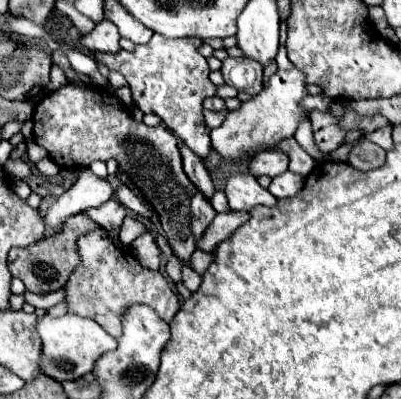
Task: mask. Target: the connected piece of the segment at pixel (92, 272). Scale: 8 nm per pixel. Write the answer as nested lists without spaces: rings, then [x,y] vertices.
[[[98,227],[82,235],[78,239],[78,255],[80,265],[64,285],[70,313],[94,319],[116,339],[122,335],[122,315],[130,305],[150,305],[166,323],[178,313],[180,303],[168,279],[160,271],[150,271],[138,265],[130,247],[120,243],[118,231]]]

